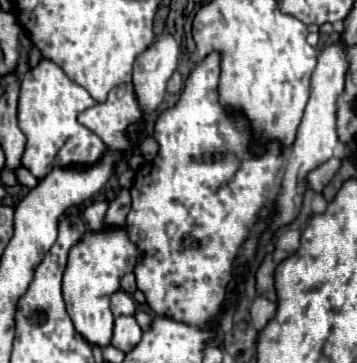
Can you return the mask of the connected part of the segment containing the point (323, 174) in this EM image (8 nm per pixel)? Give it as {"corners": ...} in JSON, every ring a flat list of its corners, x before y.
{"corners":[[333,157,333,159,325,161,323,165,319,165,317,169,313,169,313,171,307,175,307,187,313,189,313,191,317,191,317,193,321,193,323,187,325,187,325,185,331,181,331,177,337,173,339,165,341,165,341,161]]}

